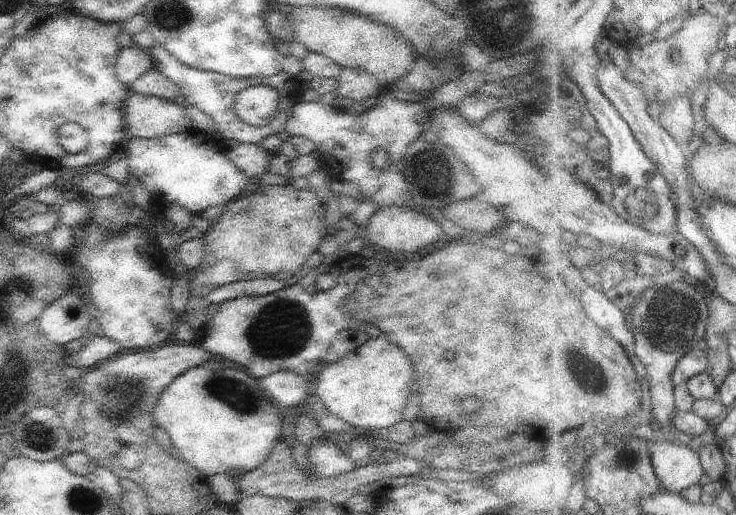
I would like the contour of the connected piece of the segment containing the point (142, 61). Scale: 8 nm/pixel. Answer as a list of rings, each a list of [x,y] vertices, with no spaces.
[[[132,44],[120,51],[115,67],[118,80],[130,88],[140,76],[155,67],[155,62],[149,50]]]

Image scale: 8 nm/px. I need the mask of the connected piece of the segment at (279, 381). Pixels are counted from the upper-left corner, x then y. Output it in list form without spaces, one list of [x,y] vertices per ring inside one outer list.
[[[292,371],[274,372],[259,381],[279,406],[294,408],[306,400],[309,380]]]

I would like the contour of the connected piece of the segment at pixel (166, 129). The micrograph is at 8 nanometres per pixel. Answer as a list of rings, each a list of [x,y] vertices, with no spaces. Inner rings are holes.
[[[131,92],[128,96],[124,120],[129,137],[141,139],[162,138],[193,131],[195,127],[182,107],[170,100],[137,92]]]

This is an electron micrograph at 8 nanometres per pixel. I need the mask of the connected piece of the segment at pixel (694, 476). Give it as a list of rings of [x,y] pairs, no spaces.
[[[650,441],[650,454],[666,491],[680,493],[702,483],[707,474],[700,453],[692,445],[677,441]]]

